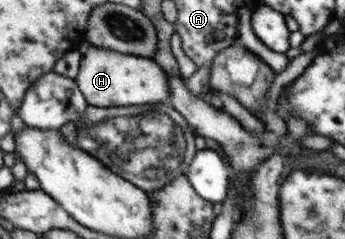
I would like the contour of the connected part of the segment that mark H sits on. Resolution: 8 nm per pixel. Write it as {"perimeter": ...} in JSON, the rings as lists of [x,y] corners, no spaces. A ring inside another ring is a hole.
{"perimeter":[[[84,38],[76,48],[81,55],[75,82],[88,105],[127,107],[132,105],[169,103],[170,90],[166,72],[153,59],[121,54],[90,44]]]}

